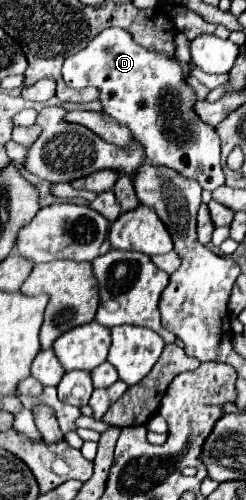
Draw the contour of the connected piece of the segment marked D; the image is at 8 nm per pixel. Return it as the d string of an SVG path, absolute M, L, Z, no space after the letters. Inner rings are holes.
M107 28L99 32L81 52L69 56L63 62L63 80L71 88L85 88L85 86L97 86L101 90L99 100L103 102L103 112L107 112L111 118L115 118L119 124L127 124L131 134L145 146L147 160L155 166L169 166L177 172L181 172L187 178L193 178L201 184L203 190L213 192L213 188L219 188L225 184L225 174L221 170L219 154L219 136L215 134L213 126L203 124L197 114L193 112L195 94L183 80L181 66L157 52L145 50L143 46L135 44L131 34L123 28Z

